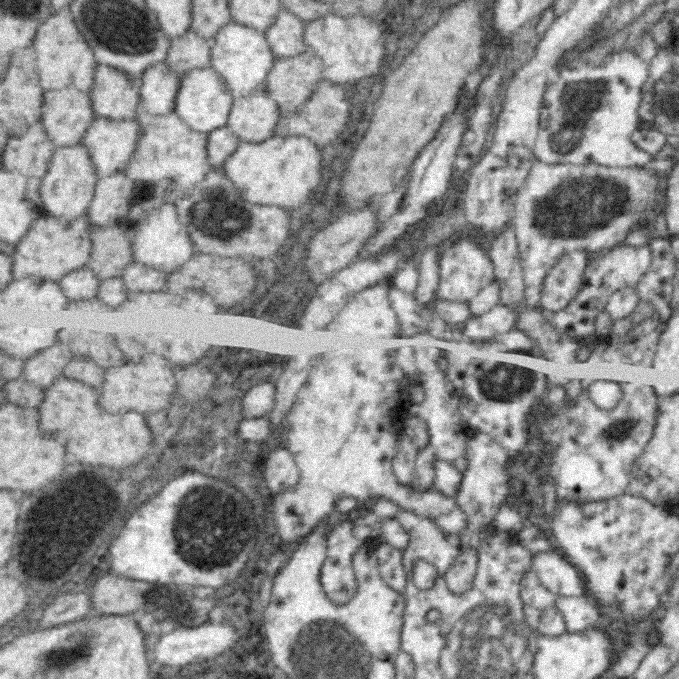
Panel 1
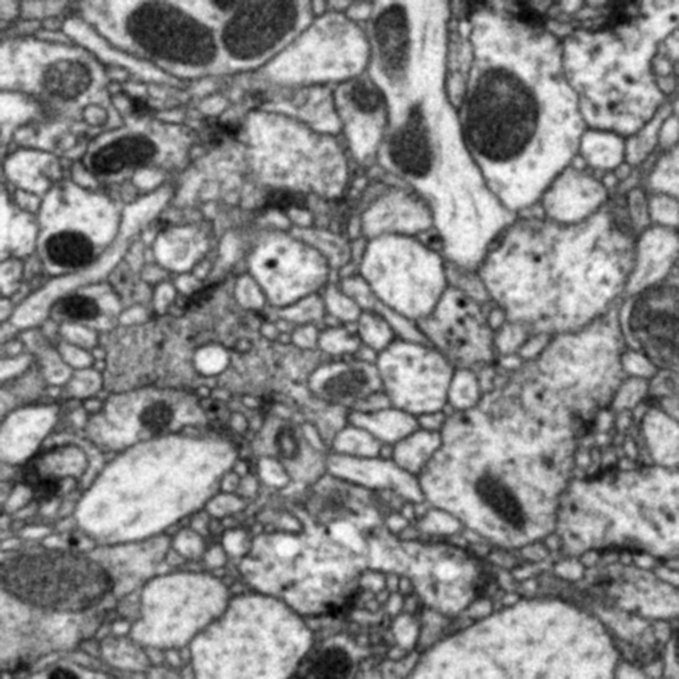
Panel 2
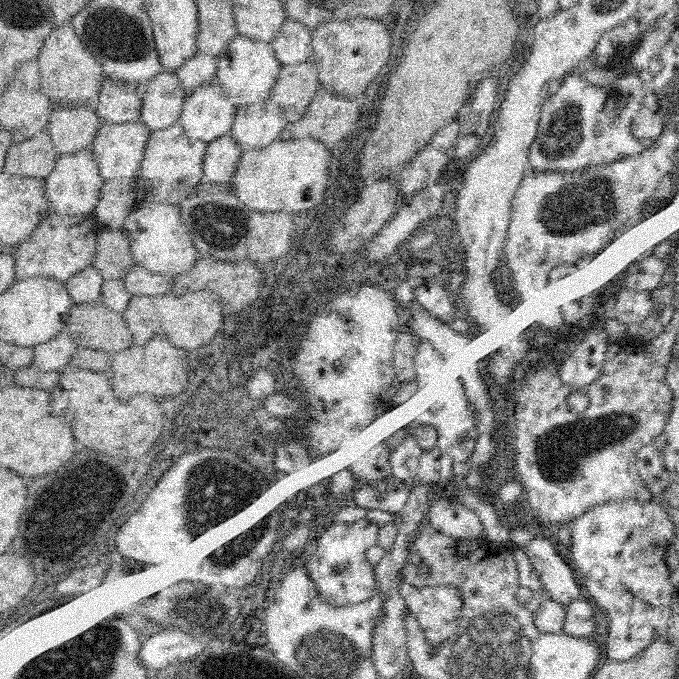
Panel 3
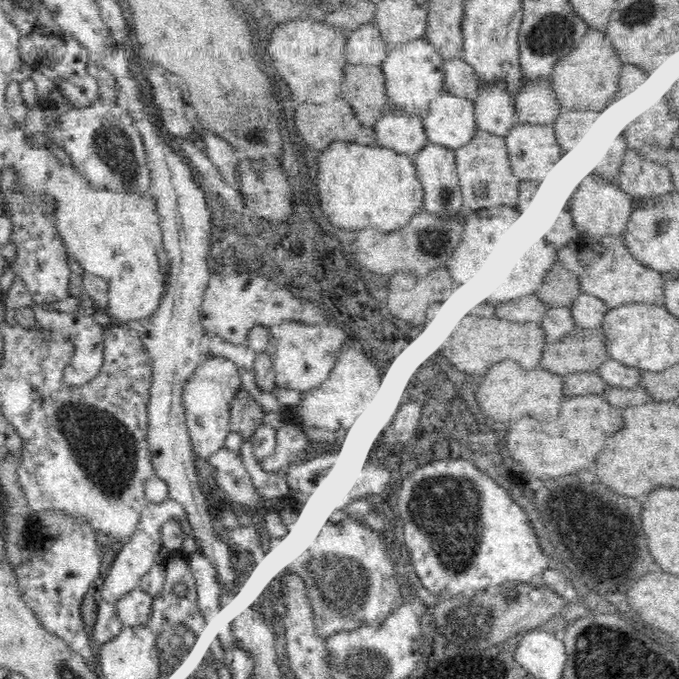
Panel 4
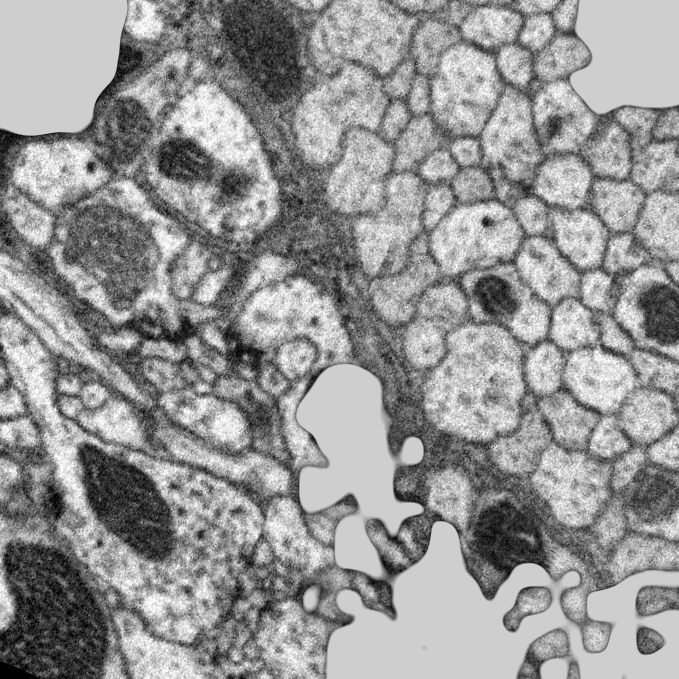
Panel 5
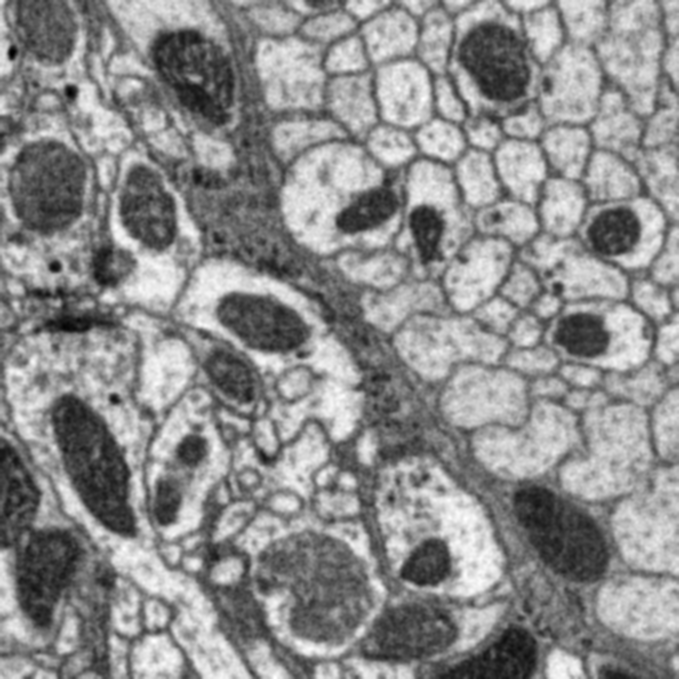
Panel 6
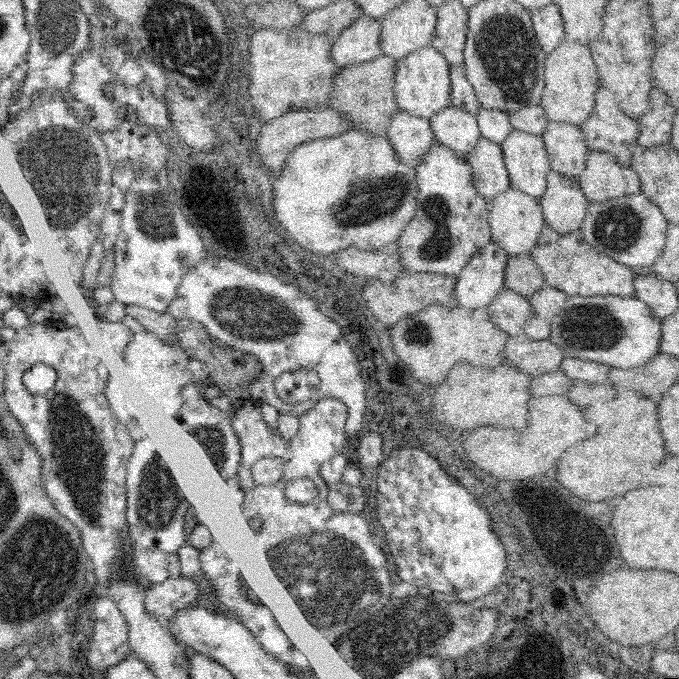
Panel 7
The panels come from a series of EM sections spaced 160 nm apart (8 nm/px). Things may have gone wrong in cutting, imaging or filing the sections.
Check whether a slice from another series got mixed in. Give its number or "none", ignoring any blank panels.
2

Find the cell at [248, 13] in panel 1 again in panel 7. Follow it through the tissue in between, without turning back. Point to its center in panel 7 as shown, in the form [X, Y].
[412, 24]

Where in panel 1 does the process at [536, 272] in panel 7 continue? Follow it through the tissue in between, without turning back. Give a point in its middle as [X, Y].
[111, 253]

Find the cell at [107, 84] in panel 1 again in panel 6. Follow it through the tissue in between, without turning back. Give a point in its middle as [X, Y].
[527, 124]

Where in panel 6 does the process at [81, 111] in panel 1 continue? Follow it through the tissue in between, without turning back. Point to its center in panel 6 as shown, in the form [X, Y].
[568, 149]

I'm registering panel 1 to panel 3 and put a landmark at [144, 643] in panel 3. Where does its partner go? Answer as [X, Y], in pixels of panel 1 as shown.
[136, 646]

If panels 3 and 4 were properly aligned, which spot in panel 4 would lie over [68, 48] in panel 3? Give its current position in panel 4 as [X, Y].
[600, 47]

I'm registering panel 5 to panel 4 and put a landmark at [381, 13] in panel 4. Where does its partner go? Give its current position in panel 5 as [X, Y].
[652, 429]

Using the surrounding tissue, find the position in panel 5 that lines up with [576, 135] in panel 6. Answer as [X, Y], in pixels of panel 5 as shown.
[624, 209]

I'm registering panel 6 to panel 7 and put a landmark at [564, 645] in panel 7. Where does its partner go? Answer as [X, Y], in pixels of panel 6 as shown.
[553, 652]

